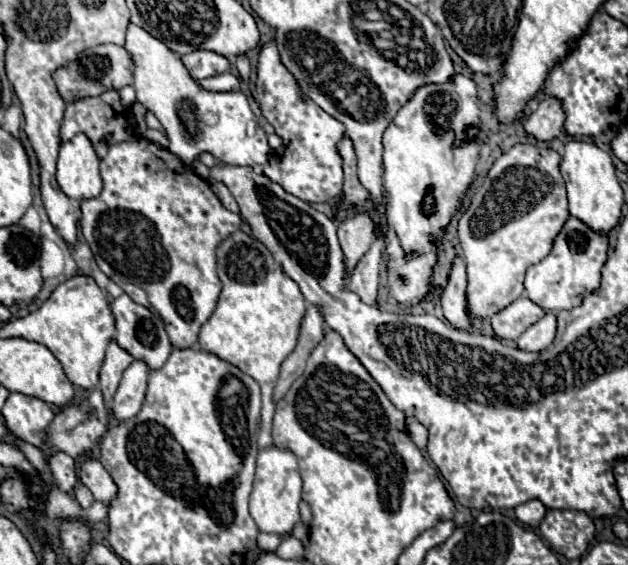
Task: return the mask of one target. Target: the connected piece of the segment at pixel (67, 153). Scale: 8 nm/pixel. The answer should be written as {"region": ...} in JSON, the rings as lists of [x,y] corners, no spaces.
{"region":[[[84,133],[60,145],[56,179],[60,189],[72,199],[82,201],[100,195],[102,179],[98,173],[98,155]]]}

